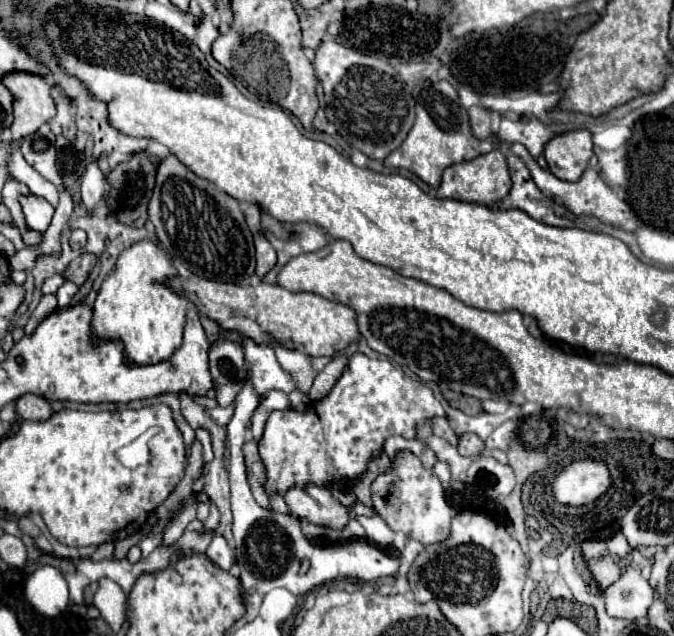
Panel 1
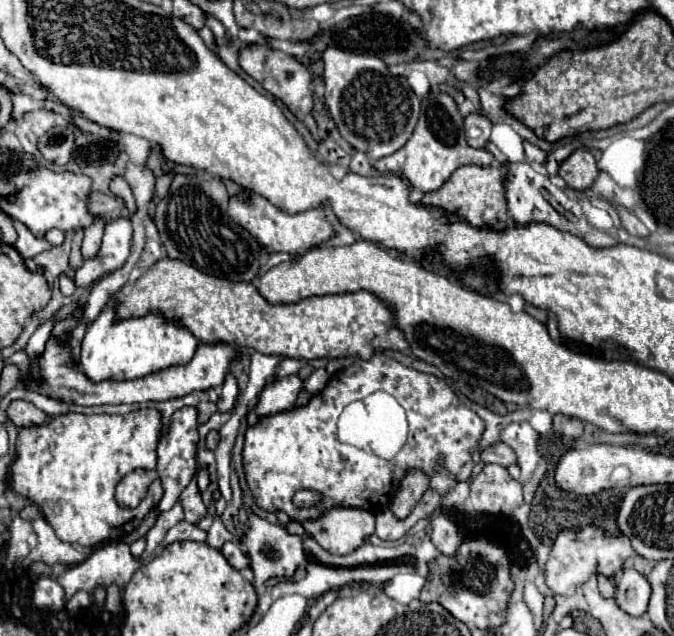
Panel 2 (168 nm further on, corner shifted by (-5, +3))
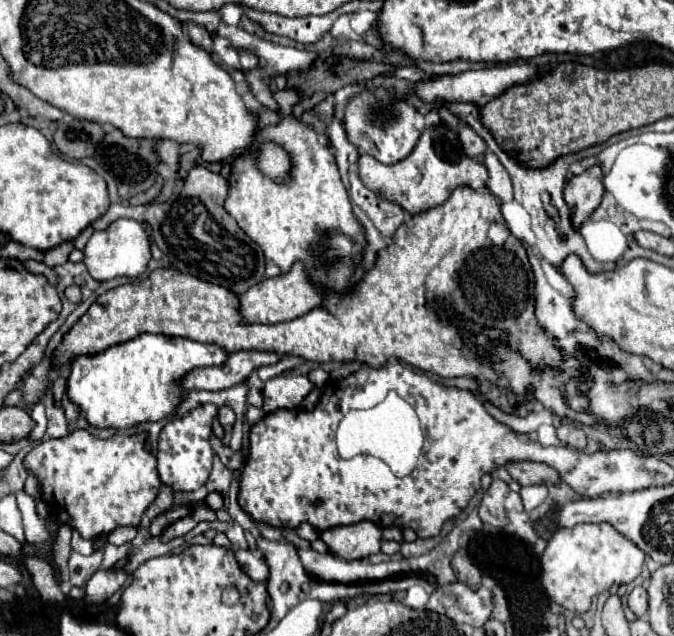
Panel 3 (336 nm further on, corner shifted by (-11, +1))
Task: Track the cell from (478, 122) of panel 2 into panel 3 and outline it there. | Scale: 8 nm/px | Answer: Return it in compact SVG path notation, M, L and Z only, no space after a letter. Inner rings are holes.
M463 126L461 130L459 130L459 140L461 140L461 144L463 144L463 150L465 150L465 154L469 156L469 158L479 158L483 152L485 152L485 142L469 128L469 126Z

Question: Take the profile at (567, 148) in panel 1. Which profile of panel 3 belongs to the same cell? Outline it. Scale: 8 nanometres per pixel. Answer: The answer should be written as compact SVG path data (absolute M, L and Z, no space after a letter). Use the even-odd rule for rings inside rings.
M593 166L589 172L573 176L565 190L563 198L571 210L571 224L579 228L601 204L603 198L603 172L599 166Z

